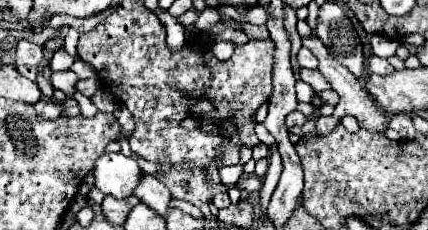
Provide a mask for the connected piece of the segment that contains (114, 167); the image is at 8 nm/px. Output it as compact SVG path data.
M104 153L92 167L94 185L104 195L112 195L116 199L126 199L136 189L142 171L132 157L122 153Z

